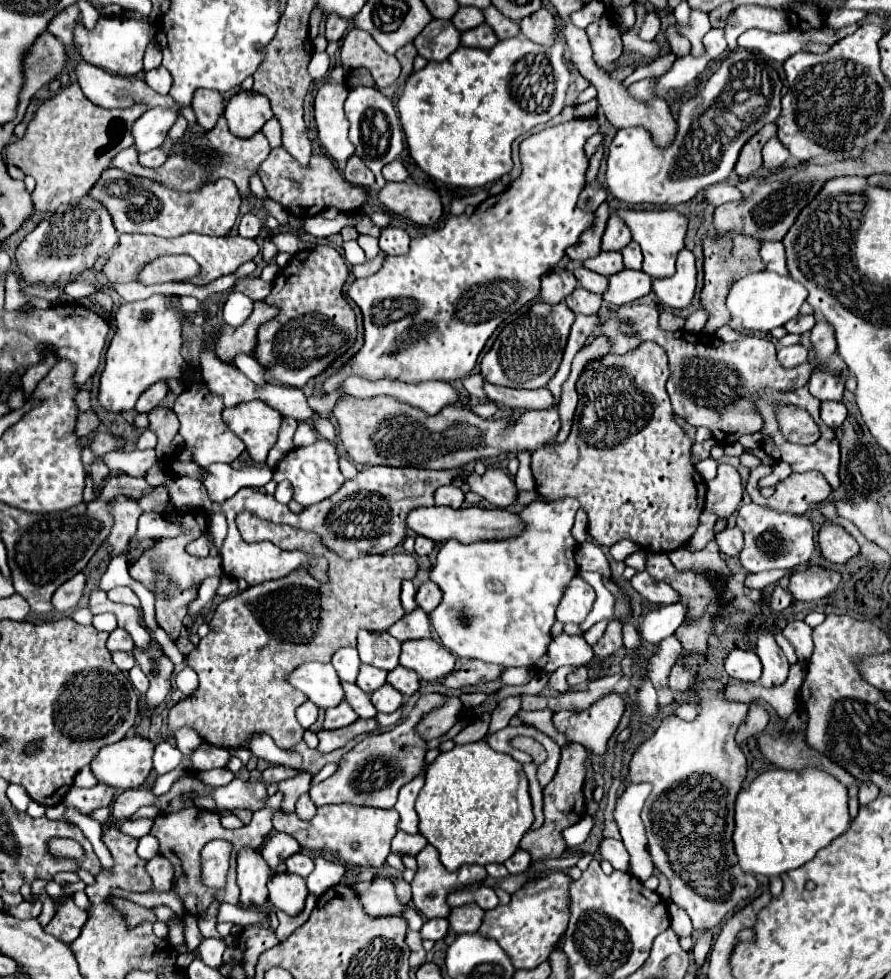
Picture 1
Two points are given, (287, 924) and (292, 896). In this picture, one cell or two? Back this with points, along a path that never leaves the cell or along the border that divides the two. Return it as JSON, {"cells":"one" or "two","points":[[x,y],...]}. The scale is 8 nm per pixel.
{"cells":"two","points":[[276,910],[282,910],[285,914],[289,914],[289,916],[297,916],[297,914],[300,914],[305,909],[310,893]]}

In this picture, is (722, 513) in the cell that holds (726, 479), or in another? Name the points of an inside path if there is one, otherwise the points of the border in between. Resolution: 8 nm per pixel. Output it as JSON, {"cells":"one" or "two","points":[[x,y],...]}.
{"cells":"one","points":[[727,504]]}

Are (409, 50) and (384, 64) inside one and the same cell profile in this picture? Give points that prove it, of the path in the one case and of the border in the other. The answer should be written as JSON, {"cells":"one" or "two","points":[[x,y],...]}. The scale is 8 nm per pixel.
{"cells":"two","points":[[381,90],[391,87],[399,79],[399,76],[401,75],[402,66],[399,62],[399,59],[395,55]]}

